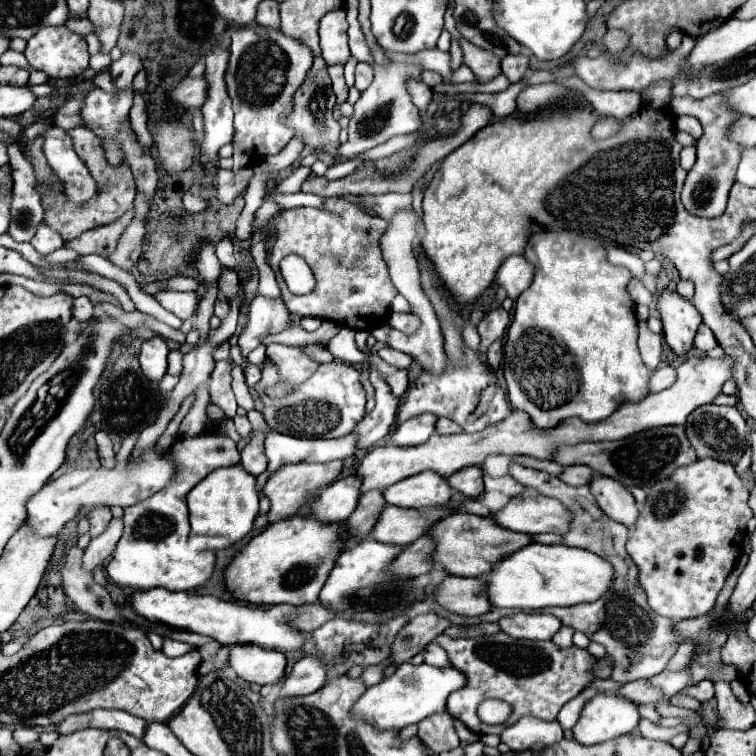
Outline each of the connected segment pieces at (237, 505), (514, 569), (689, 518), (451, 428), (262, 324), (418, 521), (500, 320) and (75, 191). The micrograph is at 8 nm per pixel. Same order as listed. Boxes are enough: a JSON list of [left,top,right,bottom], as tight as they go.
[[187,464,259,550],[483,542,613,610],[627,458,753,620],[435,418,463,434],[239,292,291,356],[371,506,451,546],[477,308,511,354],[35,108,101,204]]

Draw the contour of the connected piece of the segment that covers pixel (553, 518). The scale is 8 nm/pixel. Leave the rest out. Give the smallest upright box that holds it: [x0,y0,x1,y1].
[489,496,571,534]

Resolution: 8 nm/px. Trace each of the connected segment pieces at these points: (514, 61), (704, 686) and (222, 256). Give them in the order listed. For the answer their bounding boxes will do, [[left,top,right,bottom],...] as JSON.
[[501,54,529,84],[685,680,715,702],[217,238,237,268]]

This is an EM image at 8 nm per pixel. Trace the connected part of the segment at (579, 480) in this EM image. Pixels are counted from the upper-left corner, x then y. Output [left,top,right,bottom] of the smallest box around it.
[561,466,593,486]

